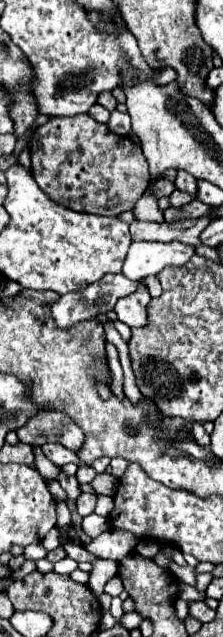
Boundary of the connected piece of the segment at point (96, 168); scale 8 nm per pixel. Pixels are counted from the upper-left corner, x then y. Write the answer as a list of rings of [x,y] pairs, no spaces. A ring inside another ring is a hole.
[[[87,113],[49,119],[35,131],[29,149],[37,185],[53,201],[73,211],[115,217],[131,211],[149,185],[149,167],[139,145],[131,137],[115,135]]]

